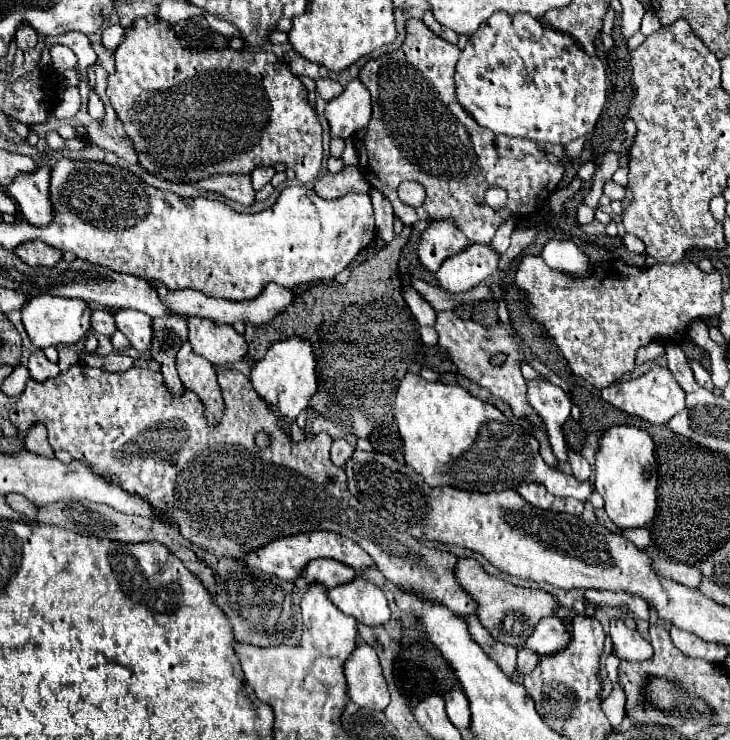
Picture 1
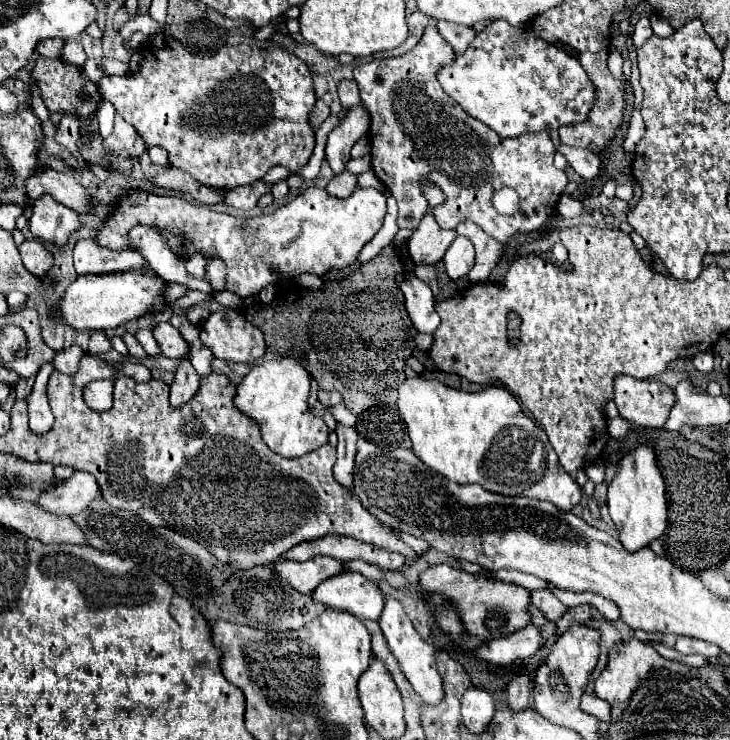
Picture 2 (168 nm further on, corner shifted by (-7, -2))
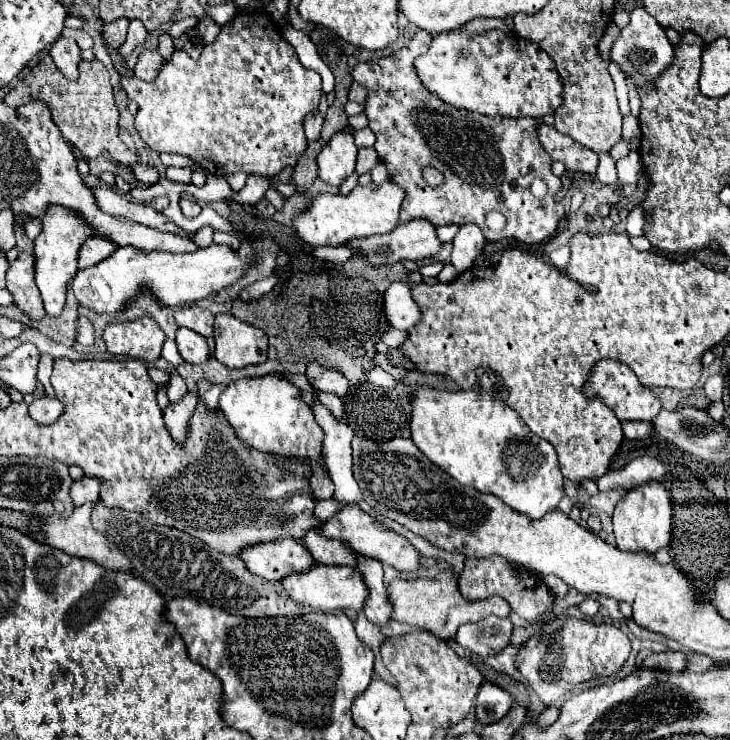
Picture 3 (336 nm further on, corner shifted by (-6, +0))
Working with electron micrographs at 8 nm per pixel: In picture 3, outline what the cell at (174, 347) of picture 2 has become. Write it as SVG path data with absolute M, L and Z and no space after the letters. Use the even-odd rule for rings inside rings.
M180 328L176 332L176 342L178 342L178 350L180 350L182 358L188 364L202 364L210 358L210 346L208 346L206 338L200 336L198 332Z

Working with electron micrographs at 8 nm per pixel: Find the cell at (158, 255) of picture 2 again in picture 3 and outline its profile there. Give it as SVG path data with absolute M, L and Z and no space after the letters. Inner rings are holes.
M48 208L48 216L42 220L42 232L34 240L34 270L36 270L36 286L42 294L44 310L48 316L60 316L66 304L66 290L76 276L76 252L80 248L80 240L88 236L96 236L92 228L84 228L84 220L80 216L72 216L72 212L64 212L64 208Z

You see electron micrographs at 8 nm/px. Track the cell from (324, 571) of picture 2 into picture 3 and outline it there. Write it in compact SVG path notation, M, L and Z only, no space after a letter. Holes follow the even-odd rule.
M292 538L256 542L242 548L238 558L252 574L272 582L280 582L280 576L288 572L306 572L314 564L308 550Z

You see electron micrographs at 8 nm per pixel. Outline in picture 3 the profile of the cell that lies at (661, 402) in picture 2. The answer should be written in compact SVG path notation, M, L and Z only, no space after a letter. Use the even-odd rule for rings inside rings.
M604 358L598 364L594 364L582 390L584 390L582 392L584 398L588 398L588 400L600 398L608 408L614 410L618 420L646 420L646 422L650 422L656 416L656 412L660 412L660 408L662 408L660 400L652 394L652 390L644 388L638 382L636 374L626 364L610 360L610 358Z

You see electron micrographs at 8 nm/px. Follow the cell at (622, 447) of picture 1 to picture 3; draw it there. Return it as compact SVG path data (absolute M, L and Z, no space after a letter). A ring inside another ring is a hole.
M644 484L644 488L626 492L626 496L622 498L622 502L618 502L612 514L612 524L614 524L616 546L620 550L646 552L654 556L658 550L670 544L670 532L672 532L670 494L660 484Z

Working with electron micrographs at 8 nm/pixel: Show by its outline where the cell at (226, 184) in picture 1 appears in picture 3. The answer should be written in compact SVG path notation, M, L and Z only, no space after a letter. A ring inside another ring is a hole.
M44 56L24 78L20 78L10 92L6 94L4 102L12 108L18 108L20 104L26 104L28 100L42 98L48 102L52 110L52 118L56 120L58 128L64 132L64 136L70 140L72 146L76 146L86 158L96 158L104 152L108 152L120 166L130 168L136 176L136 180L144 184L156 184L158 172L150 168L144 162L136 162L136 152L128 150L128 146L122 142L120 132L118 132L118 106L114 98L114 88L110 84L110 74L104 68L100 60L86 62L82 60L80 64L80 80L72 82L64 78L64 74L56 68L50 56Z

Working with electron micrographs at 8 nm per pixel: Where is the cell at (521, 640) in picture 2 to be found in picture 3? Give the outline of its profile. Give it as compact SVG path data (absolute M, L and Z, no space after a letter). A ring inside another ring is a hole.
M488 616L474 624L464 624L458 628L454 642L474 654L494 656L504 650L510 642L512 624L508 618Z

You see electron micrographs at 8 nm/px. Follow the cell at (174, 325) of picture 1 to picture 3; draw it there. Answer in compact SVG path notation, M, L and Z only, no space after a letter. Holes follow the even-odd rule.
M186 394L178 404L170 404L164 410L166 428L176 444L184 444L184 440L188 436L188 424L196 410L196 402L198 402L198 398L194 394Z

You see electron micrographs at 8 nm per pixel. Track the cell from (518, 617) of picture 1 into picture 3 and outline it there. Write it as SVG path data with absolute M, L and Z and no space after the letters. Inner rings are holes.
M440 572L434 580L392 580L390 584L386 584L386 592L392 602L392 620L424 628L440 640L452 640L458 626L462 624L478 622L490 614L506 618L510 612L508 602L500 596L490 596L474 602L462 598L458 590L458 576L454 572Z

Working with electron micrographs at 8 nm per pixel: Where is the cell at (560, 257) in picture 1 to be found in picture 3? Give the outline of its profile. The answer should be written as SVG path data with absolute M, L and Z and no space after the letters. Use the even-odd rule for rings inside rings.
M562 246L562 248L556 248L554 252L550 253L550 262L556 266L556 268L562 268L566 270L566 264L570 260L570 250L568 246Z

